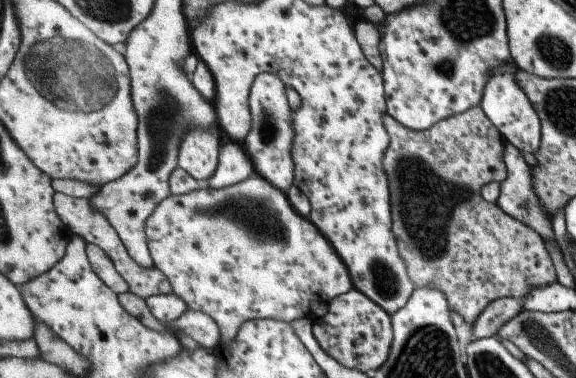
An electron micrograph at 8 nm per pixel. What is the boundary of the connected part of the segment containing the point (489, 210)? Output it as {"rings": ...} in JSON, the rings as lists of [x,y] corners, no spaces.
{"rings":[[[475,106],[467,112],[457,114],[457,116],[451,116],[447,120],[439,121],[433,128],[428,128],[424,131],[414,131],[405,128],[403,124],[397,122],[388,112],[383,116],[385,126],[391,134],[390,148],[387,149],[385,162],[385,170],[387,176],[389,176],[391,182],[391,202],[393,202],[393,216],[394,216],[394,232],[398,238],[399,252],[403,256],[403,260],[407,262],[407,268],[409,268],[411,280],[413,280],[416,288],[421,286],[435,286],[439,288],[443,294],[447,294],[447,300],[449,300],[449,306],[453,312],[461,314],[469,324],[473,325],[473,334],[476,339],[484,339],[487,337],[495,336],[498,334],[499,329],[503,328],[504,324],[507,324],[509,320],[515,318],[523,311],[523,304],[525,300],[523,298],[533,290],[533,288],[539,288],[539,286],[547,286],[547,284],[553,284],[557,282],[557,270],[555,270],[555,264],[553,264],[553,258],[549,256],[549,250],[547,250],[547,244],[545,244],[544,238],[533,230],[531,226],[523,224],[521,220],[513,218],[511,214],[507,214],[497,203],[487,202],[486,198],[483,198],[481,190],[486,184],[493,181],[504,182],[508,177],[508,170],[505,162],[505,138],[501,134],[498,126],[495,126],[494,122],[487,116],[486,111],[482,106]]]}

